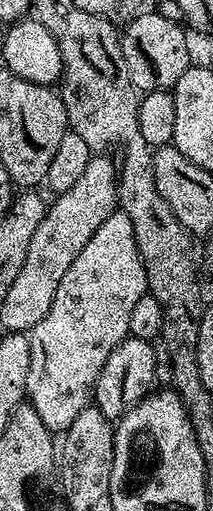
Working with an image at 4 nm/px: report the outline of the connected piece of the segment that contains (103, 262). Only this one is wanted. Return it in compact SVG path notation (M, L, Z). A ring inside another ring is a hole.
M123 211L111 213L106 223L94 231L94 239L90 239L90 243L78 251L78 259L70 263L66 275L62 275L62 283L58 283L50 311L46 311L42 323L30 331L32 362L26 397L32 409L38 411L38 419L42 419L42 423L46 423L53 434L63 434L70 423L78 419L78 411L89 408L96 392L96 380L106 359L110 359L110 351L114 351L114 347L118 347L118 343L129 336L130 315L134 315L138 299L147 293L148 276L134 239L134 227Z

